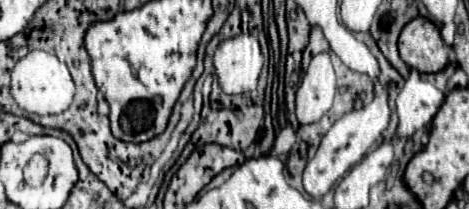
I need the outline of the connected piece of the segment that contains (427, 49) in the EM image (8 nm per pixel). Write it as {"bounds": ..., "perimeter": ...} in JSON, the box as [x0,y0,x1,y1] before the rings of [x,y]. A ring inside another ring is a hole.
{"bounds":[399,18,451,72],"perimeter":[[[427,18],[411,20],[399,36],[401,60],[417,72],[441,72],[449,62],[449,52],[451,48],[443,42],[435,24]]]}

